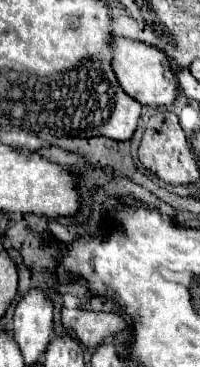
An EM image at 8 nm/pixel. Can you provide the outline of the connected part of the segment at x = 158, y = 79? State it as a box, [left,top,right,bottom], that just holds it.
[112,38,180,106]

